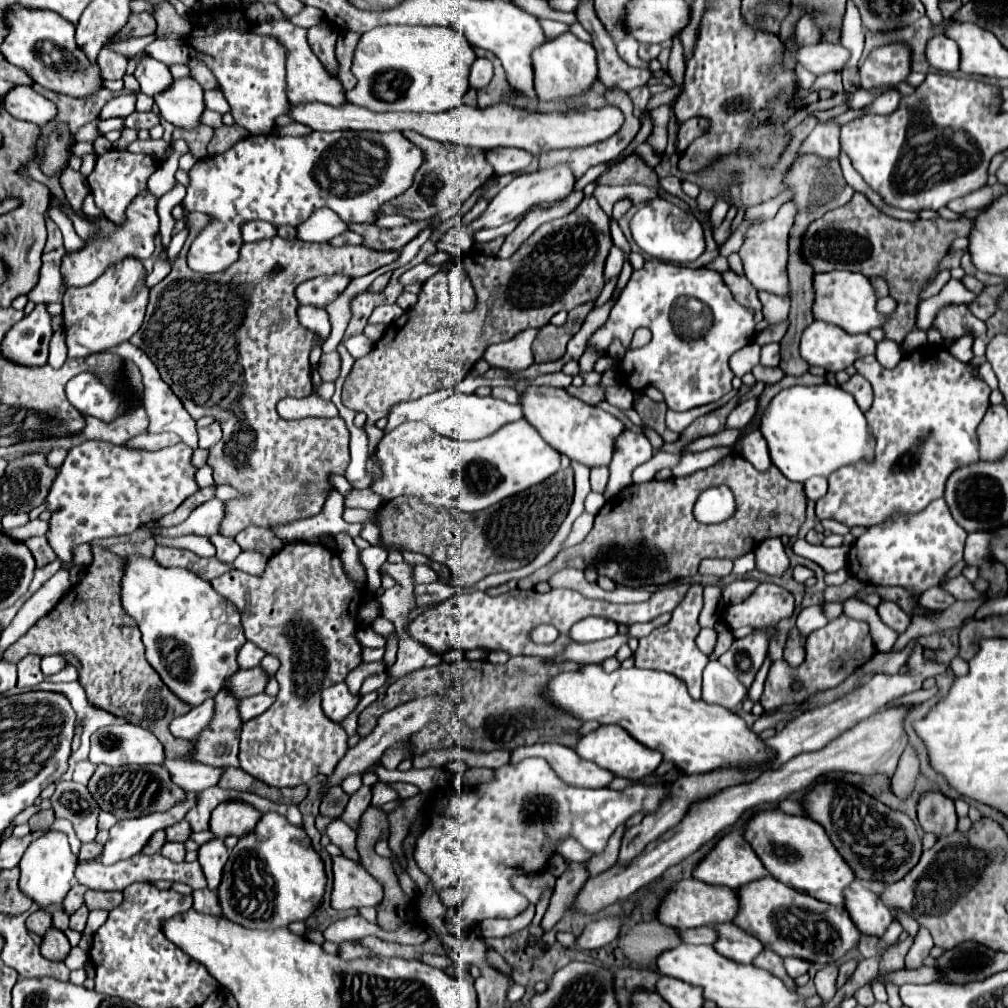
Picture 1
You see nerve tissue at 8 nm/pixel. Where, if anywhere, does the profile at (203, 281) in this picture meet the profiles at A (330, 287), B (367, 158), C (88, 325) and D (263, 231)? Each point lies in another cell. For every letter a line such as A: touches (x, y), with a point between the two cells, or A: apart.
A: touches (315, 277)
B: touches (195, 237)
C: touches (144, 316)
D: touches (261, 240)

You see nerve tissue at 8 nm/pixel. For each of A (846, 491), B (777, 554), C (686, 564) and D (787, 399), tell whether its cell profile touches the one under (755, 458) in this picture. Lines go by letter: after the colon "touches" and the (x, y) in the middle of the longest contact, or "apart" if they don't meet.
A: apart
B: apart
C: touches (752, 463)
D: touches (766, 443)

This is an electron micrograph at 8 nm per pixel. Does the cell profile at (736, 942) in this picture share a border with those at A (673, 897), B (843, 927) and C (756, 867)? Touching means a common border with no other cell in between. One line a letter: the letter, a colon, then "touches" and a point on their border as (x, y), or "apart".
A: touches (723, 923)
B: touches (749, 934)
C: apart

